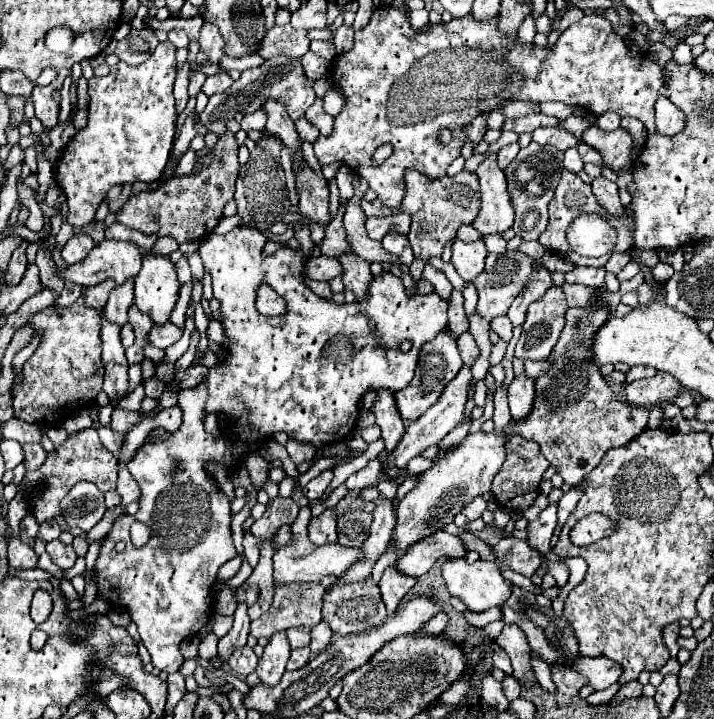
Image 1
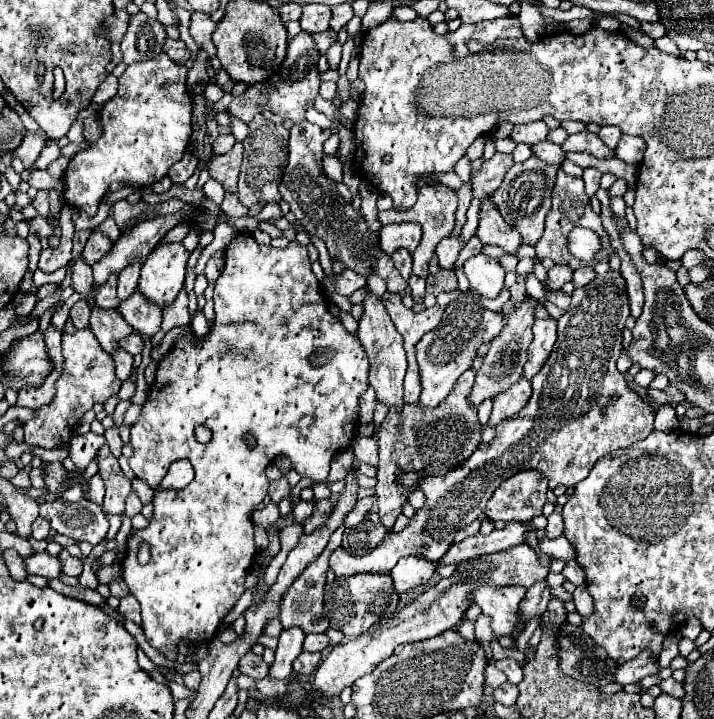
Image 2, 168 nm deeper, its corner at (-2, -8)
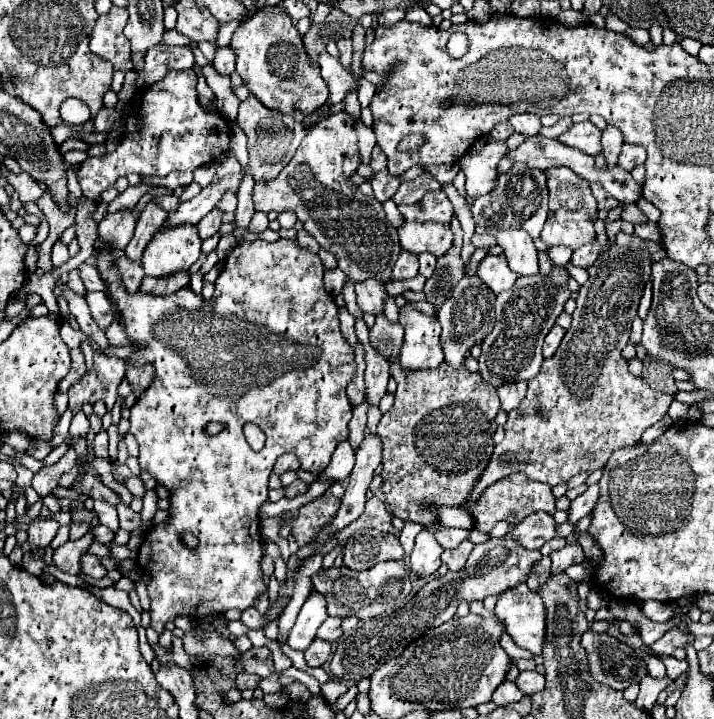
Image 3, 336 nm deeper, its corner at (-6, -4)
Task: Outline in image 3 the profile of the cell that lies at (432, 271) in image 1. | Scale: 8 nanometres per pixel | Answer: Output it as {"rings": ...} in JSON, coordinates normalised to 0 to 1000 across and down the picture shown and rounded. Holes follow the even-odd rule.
{"rings":[[[566,310],[557,321],[564,346],[588,353],[602,350],[611,357],[633,344],[633,321],[627,310]]]}

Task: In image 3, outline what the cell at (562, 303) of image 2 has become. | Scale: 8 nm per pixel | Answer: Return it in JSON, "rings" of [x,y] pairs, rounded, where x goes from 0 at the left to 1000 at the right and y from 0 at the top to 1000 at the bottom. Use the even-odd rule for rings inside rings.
{"rings":[[[773,371],[768,382],[725,385],[717,402],[695,413],[695,452],[678,471],[669,499],[675,524],[692,538],[725,527],[739,530],[756,516],[762,471],[798,416],[798,405],[793,405],[796,388],[798,380],[793,371]]]}

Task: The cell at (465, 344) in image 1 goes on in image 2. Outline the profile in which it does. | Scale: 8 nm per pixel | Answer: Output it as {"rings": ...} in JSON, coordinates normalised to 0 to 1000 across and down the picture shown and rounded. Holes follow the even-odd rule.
{"rings":[[[655,513],[636,535],[636,547],[613,563],[613,569],[585,569],[585,563],[566,563],[563,574],[543,572],[538,588],[529,597],[529,619],[532,619],[532,647],[529,647],[529,716],[535,730],[546,739],[555,719],[563,713],[563,700],[580,677],[557,677],[555,663],[569,655],[597,655],[597,661],[622,658],[641,644],[647,644],[672,616],[672,588],[667,583],[664,569],[653,563],[653,552],[664,533],[664,513]]]}

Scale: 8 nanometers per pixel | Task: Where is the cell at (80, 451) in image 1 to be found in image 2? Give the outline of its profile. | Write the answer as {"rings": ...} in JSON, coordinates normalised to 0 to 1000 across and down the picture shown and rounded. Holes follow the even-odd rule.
{"rings":[[[143,619],[134,630],[137,641],[137,661],[143,663],[148,675],[148,688],[143,700],[146,713],[171,713],[174,711],[174,697],[182,688],[182,666],[171,658],[165,638],[154,630],[151,619]]]}

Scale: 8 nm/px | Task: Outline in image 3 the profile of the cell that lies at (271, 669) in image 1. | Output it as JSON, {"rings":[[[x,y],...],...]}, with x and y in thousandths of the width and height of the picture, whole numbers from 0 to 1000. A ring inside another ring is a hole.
{"rings":[[[437,822],[429,833],[429,839],[420,847],[420,855],[415,861],[415,869],[406,878],[403,897],[406,900],[431,900],[437,889],[443,886],[445,872],[459,861],[457,853],[457,830],[445,822]]]}

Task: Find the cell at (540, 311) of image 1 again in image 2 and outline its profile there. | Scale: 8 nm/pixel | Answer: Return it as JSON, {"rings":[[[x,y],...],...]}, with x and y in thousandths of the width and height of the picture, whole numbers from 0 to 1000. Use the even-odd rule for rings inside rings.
{"rings":[[[776,441],[751,444],[745,452],[745,463],[748,463],[748,471],[739,483],[739,502],[734,505],[737,527],[745,527],[770,497],[770,488],[779,477],[779,444]]]}

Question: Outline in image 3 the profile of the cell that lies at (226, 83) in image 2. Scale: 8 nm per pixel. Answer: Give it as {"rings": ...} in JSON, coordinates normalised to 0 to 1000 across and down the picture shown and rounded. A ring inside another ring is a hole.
{"rings":[[[305,65],[303,71],[303,79],[297,85],[300,96],[311,104],[322,104],[331,93],[331,76],[328,76],[328,68],[325,65]]]}

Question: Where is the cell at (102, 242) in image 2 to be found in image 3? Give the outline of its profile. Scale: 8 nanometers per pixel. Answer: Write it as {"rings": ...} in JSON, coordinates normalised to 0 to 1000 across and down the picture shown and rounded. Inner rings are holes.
{"rings":[[[168,291],[162,296],[151,296],[137,313],[140,335],[151,338],[160,346],[174,346],[188,327],[190,310],[193,299],[188,299],[185,291]]]}

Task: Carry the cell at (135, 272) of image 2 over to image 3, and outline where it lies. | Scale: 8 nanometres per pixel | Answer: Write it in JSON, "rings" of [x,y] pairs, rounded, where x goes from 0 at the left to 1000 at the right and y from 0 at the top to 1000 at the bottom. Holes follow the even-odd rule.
{"rings":[[[210,280],[210,282],[202,288],[202,293],[199,293],[199,299],[196,299],[196,307],[193,307],[193,313],[190,313],[188,330],[185,330],[185,335],[179,338],[179,344],[174,346],[179,360],[185,360],[185,363],[196,363],[196,360],[199,360],[199,352],[202,352],[210,330],[230,313],[232,302],[235,302],[235,296],[232,296],[224,285],[218,285],[216,280]]]}

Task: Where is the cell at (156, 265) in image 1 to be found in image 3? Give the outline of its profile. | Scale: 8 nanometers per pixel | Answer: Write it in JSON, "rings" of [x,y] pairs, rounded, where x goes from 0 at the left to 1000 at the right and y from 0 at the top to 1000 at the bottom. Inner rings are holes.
{"rings":[[[261,310],[246,316],[227,316],[224,321],[216,324],[210,338],[204,341],[199,355],[199,371],[204,382],[213,382],[213,385],[227,385],[227,382],[246,380],[249,374],[263,374],[280,357],[280,341],[283,341],[283,332],[272,313]]]}

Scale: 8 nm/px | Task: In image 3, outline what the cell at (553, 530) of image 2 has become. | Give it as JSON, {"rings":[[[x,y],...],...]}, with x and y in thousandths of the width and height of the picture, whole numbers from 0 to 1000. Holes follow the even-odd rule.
{"rings":[[[835,672],[835,675],[826,675],[824,683],[818,683],[812,691],[807,691],[798,702],[798,722],[796,725],[810,727],[815,719],[821,719],[832,708],[838,688],[840,688],[840,675]]]}

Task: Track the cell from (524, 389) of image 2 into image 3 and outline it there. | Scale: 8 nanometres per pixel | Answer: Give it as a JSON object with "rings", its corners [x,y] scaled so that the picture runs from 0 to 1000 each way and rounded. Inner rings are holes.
{"rings":[[[720,530],[720,533],[706,533],[697,538],[697,552],[703,558],[703,572],[714,574],[723,569],[737,549],[737,530]]]}

